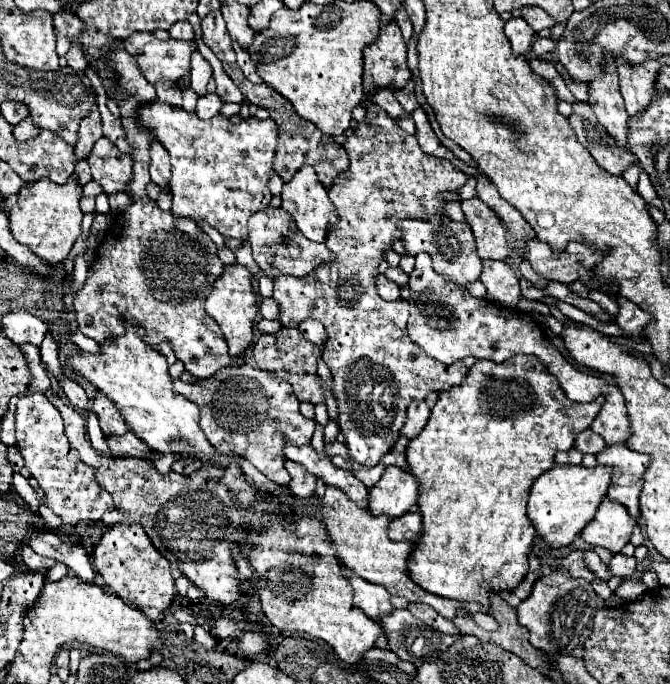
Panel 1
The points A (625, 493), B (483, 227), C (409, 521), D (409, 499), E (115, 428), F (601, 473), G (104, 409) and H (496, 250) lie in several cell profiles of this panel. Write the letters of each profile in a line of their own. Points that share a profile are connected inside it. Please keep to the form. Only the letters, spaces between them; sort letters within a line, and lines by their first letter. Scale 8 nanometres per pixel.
A
B H
C
D
E G
F

